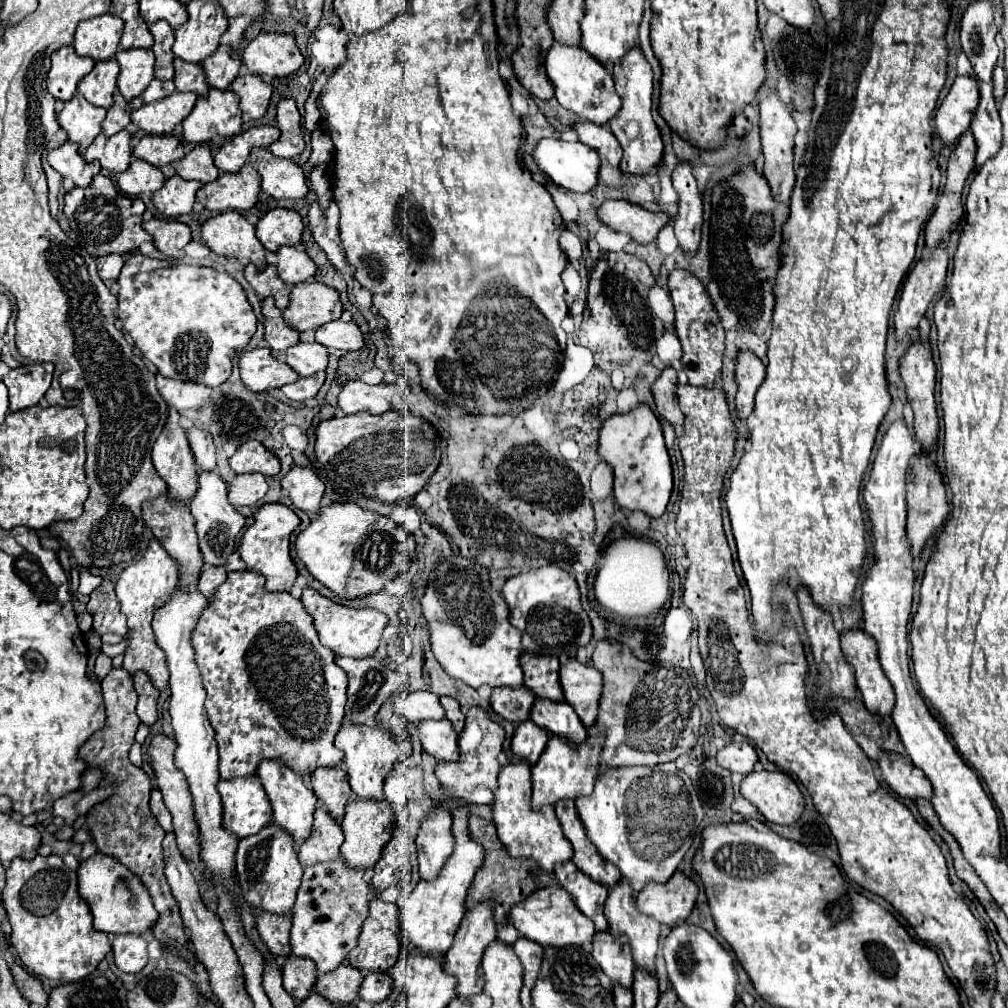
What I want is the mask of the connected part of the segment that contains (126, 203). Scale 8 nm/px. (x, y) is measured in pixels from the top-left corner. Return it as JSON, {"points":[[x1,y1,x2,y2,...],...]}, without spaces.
{"points":[[97,175,87,189,75,187,65,195,65,215,69,219,69,227,75,233,75,239,79,245,87,249,93,257,105,257,111,253,129,255,139,249,143,241,151,241,151,237,141,227,141,217,145,211,145,205,137,197,127,197,109,177]]}

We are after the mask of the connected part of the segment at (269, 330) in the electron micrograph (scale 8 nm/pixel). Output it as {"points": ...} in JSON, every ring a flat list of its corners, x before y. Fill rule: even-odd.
{"points":[[265,299,261,303,261,313,265,317,265,341,271,347,273,355,277,359,283,359,285,351,299,343,299,333,283,321,281,311,275,307,273,299]]}

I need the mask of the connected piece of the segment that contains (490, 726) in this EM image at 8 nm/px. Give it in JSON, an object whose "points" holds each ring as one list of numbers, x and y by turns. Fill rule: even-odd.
{"points":[[441,697,441,705,445,709,445,719,451,721,455,733,461,733,461,739,467,739,463,741,465,747,469,747,469,741,473,743,473,759,477,759,477,769,473,773,465,773,461,771,461,765,459,763,437,763,435,767,435,775,437,779,441,781,441,787,445,791,447,797,451,799,459,799,461,803,473,803,473,805,491,805,495,795,495,787,497,787,497,775,499,775,499,763,497,763,497,757,501,753,501,745,503,745,503,737,505,737,505,731,495,723,491,721,479,707,473,707,469,709,467,713,467,721,465,721,465,715,461,713,461,707,455,699,451,697]]}

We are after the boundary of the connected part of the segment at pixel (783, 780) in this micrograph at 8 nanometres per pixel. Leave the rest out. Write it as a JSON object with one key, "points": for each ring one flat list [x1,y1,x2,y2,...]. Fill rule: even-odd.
{"points":[[753,771,741,781,741,795,751,801,769,823,777,825,795,823,805,807,797,783,781,771]]}

